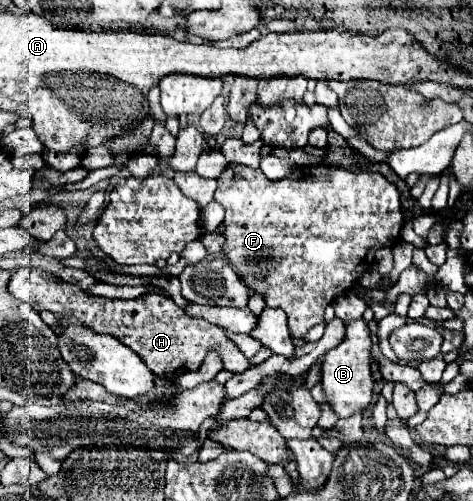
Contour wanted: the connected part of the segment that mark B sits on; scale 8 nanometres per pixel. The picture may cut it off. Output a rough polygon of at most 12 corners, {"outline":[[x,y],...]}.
{"outline":[[346,324],[320,384],[338,418],[372,402],[370,330]]}

